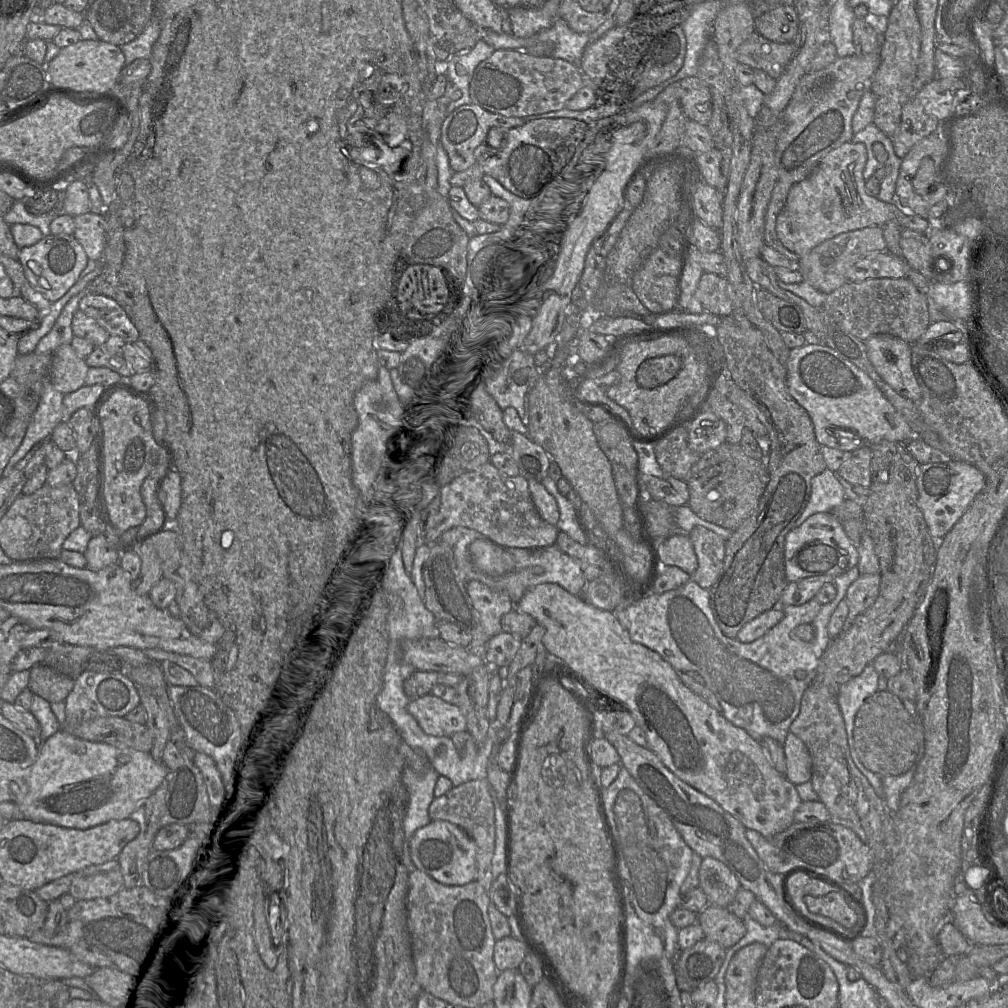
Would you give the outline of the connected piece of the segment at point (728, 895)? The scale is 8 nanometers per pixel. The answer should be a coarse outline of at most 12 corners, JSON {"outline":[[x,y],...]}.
{"outline":[[707,856],[699,887],[709,905],[728,907],[741,884],[724,863]]}

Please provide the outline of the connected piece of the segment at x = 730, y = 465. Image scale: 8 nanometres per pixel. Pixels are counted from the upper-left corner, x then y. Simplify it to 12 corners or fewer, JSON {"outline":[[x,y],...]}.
{"outline":[[723,443],[688,476],[688,505],[736,530],[770,480],[766,460]]}

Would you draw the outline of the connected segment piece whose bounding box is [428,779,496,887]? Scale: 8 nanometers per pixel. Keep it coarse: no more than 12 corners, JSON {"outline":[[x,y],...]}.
{"outline":[[487,779],[435,798],[431,820],[448,821],[475,842],[476,881],[489,887],[495,805]]}

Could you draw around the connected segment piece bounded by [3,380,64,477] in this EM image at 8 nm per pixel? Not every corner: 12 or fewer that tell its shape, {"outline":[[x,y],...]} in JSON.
{"outline":[[47,380],[25,437],[3,471],[63,422],[64,394]]}

